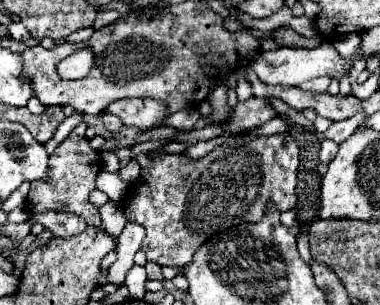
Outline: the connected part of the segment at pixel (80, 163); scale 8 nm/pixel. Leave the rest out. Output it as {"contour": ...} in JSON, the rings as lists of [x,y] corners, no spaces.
{"contour":[[[70,134],[58,148],[56,152],[50,156],[48,162],[48,178],[46,180],[36,180],[36,184],[30,186],[28,192],[28,200],[30,200],[30,210],[36,212],[46,212],[46,210],[58,210],[58,212],[72,212],[78,214],[86,220],[88,226],[96,224],[102,226],[100,214],[94,206],[90,206],[88,202],[88,194],[90,190],[94,190],[94,178],[100,172],[98,166],[100,156],[90,150],[86,140],[78,140],[78,136]]]}

